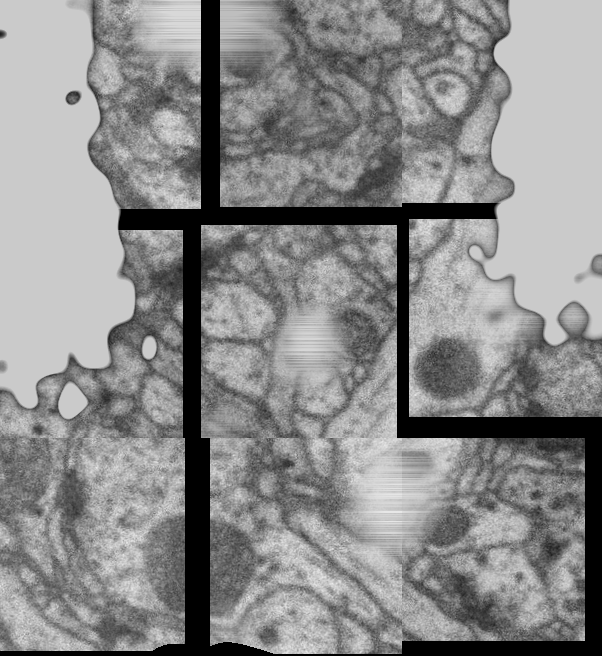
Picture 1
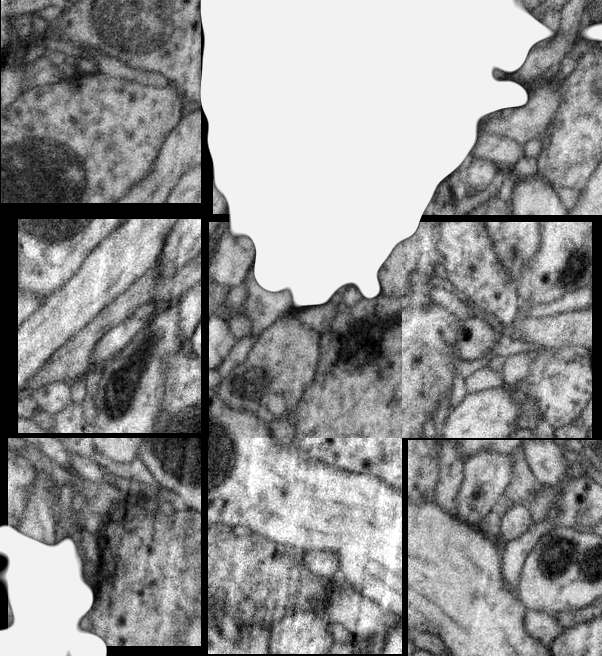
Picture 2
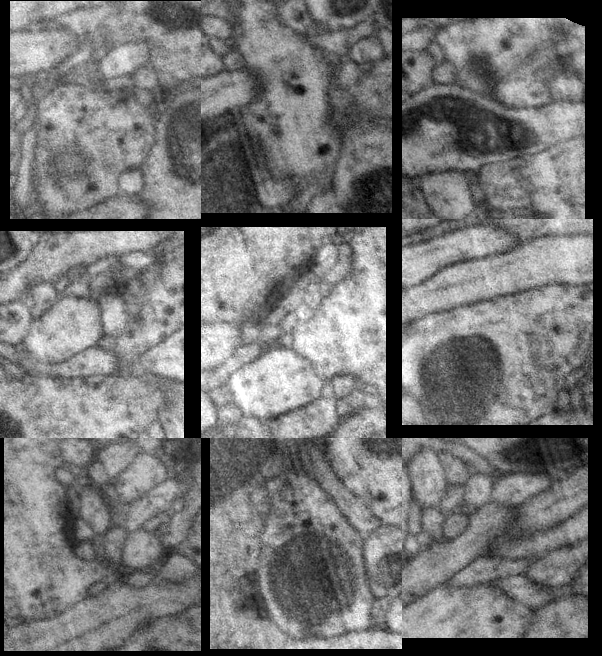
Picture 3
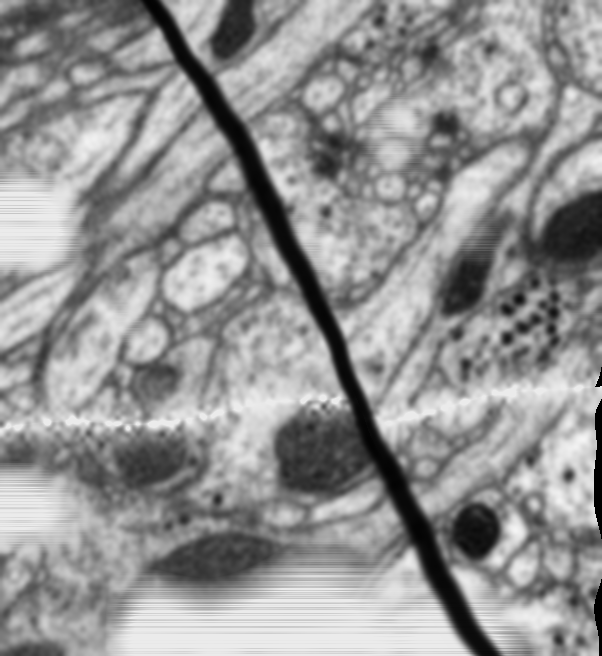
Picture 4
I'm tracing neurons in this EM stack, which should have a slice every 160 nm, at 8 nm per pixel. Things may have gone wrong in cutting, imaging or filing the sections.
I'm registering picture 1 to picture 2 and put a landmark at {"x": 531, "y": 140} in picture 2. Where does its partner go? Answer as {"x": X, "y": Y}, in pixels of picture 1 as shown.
{"x": 131, "y": 71}

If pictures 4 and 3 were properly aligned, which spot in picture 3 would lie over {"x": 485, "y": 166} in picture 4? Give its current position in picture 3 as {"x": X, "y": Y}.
{"x": 516, "y": 175}

